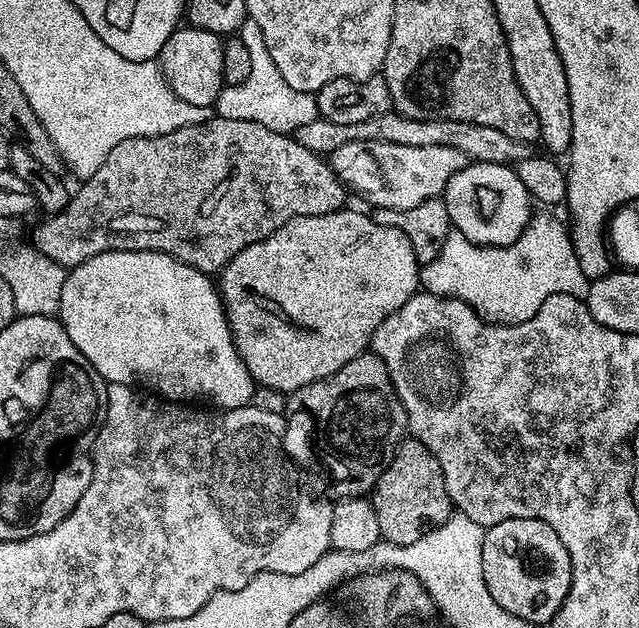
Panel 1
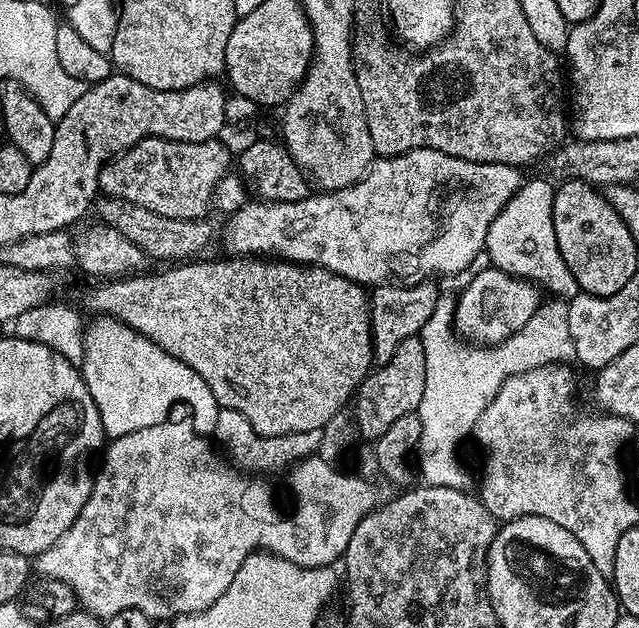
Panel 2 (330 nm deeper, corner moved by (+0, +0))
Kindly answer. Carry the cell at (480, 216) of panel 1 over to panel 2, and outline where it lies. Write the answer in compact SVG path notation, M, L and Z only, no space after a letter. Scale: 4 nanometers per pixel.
M525 179L520 188L502 206L498 218L490 222L490 230L486 234L486 256L489 256L491 267L500 268L512 276L521 276L531 280L545 293L560 294L564 284L573 283L572 274L560 257L558 242L555 241L554 220L551 210L554 206L555 191L553 185L544 180Z

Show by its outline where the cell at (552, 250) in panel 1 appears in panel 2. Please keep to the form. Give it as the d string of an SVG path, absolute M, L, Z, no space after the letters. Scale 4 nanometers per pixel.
M442 294L430 319L419 334L422 348L425 351L426 379L422 401L416 413L420 418L422 432L416 447L422 480L436 486L447 486L450 489L471 491L474 486L471 472L461 464L458 458L458 446L462 440L475 431L478 418L481 417L498 394L498 390L514 374L524 373L552 363L571 363L576 360L574 340L570 336L568 306L565 301L554 298L552 302L541 303L538 312L523 326L522 331L515 332L502 343L494 345L473 345L464 341L455 329L455 297Z

